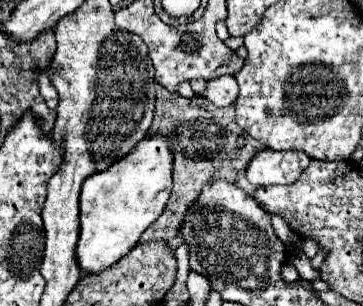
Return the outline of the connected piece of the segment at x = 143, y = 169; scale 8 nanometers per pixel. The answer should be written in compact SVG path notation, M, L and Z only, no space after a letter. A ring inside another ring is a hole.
M148 136L136 148L112 164L106 172L92 174L82 184L80 192L80 238L76 246L76 260L86 274L100 274L120 262L140 240L142 232L162 214L172 190L172 152L162 136Z

